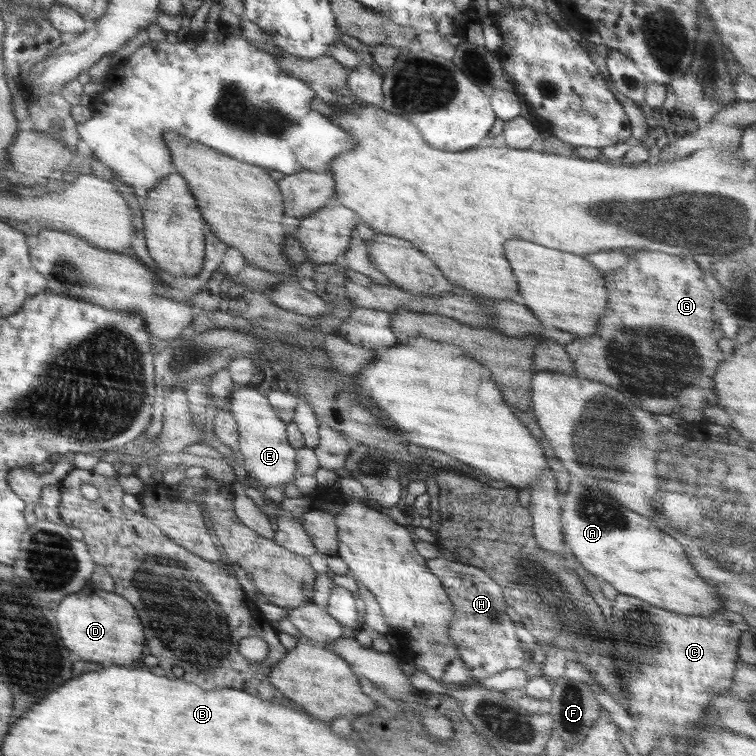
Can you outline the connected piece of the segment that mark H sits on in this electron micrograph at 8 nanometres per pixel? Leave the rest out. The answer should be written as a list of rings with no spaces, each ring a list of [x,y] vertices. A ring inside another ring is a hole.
[[[446,554],[427,559],[426,566],[442,583],[451,605],[454,606],[454,618],[450,622],[448,634],[456,642],[458,654],[468,666],[472,678],[484,680],[502,670],[520,668],[528,652],[516,635],[512,616],[506,614],[508,608],[497,582],[482,569],[456,562]]]

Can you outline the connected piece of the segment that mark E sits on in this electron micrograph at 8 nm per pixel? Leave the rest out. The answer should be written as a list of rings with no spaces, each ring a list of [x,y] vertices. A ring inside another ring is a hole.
[[[241,386],[234,391],[227,405],[239,430],[238,451],[242,453],[245,468],[253,484],[261,489],[294,483],[296,479],[296,451],[286,440],[287,424],[275,413],[255,386]]]

